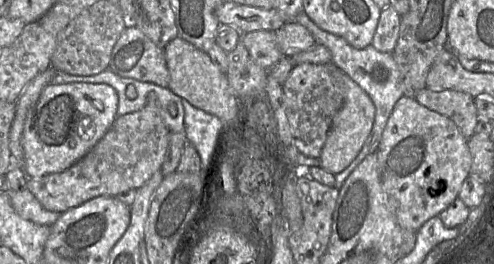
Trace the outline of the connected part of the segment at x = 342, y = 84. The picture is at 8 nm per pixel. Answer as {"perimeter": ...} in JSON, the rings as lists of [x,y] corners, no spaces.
{"perimeter":[[[333,63],[328,64],[329,72],[333,77],[335,85],[343,95],[344,102],[332,120],[319,160],[320,167],[336,175],[351,164],[368,139],[374,123],[375,105],[369,95],[346,73]]]}

